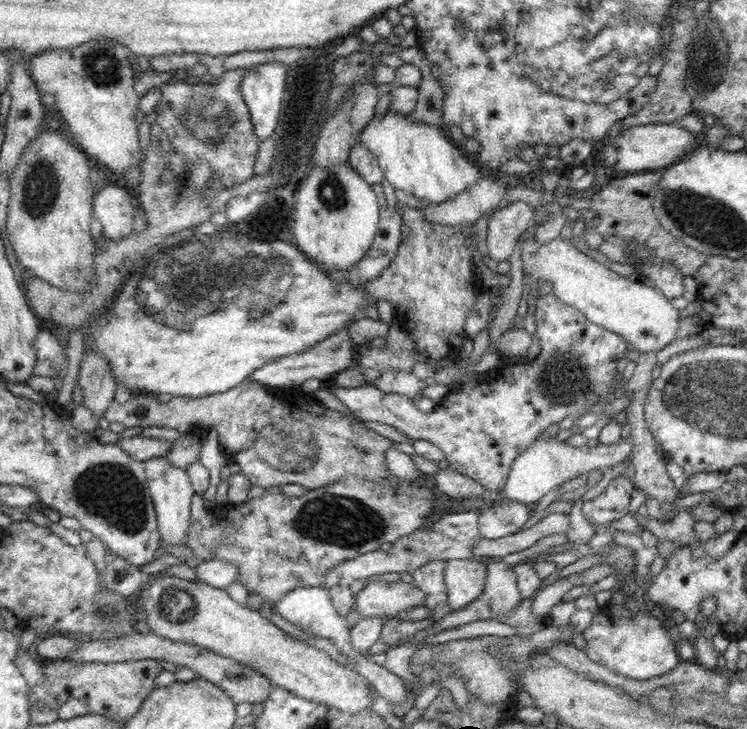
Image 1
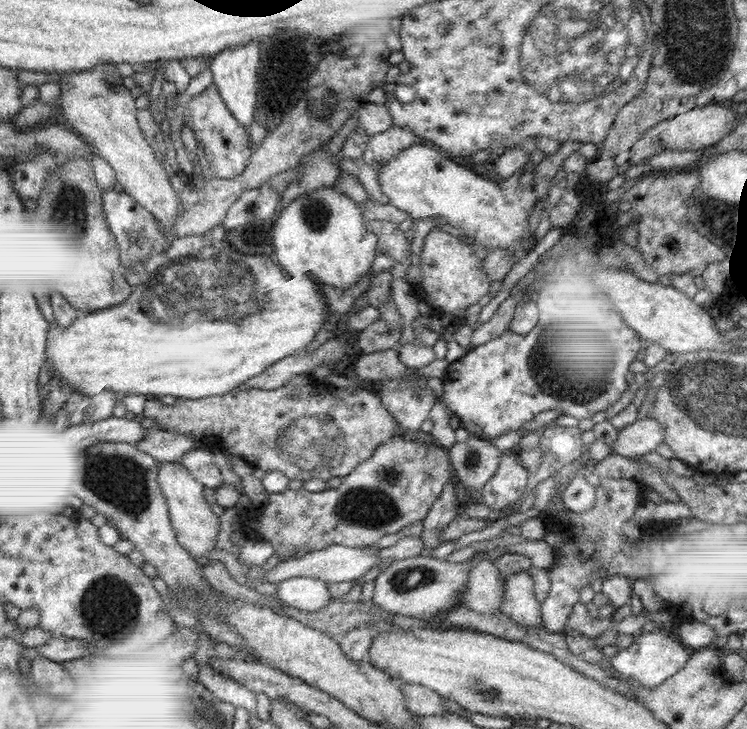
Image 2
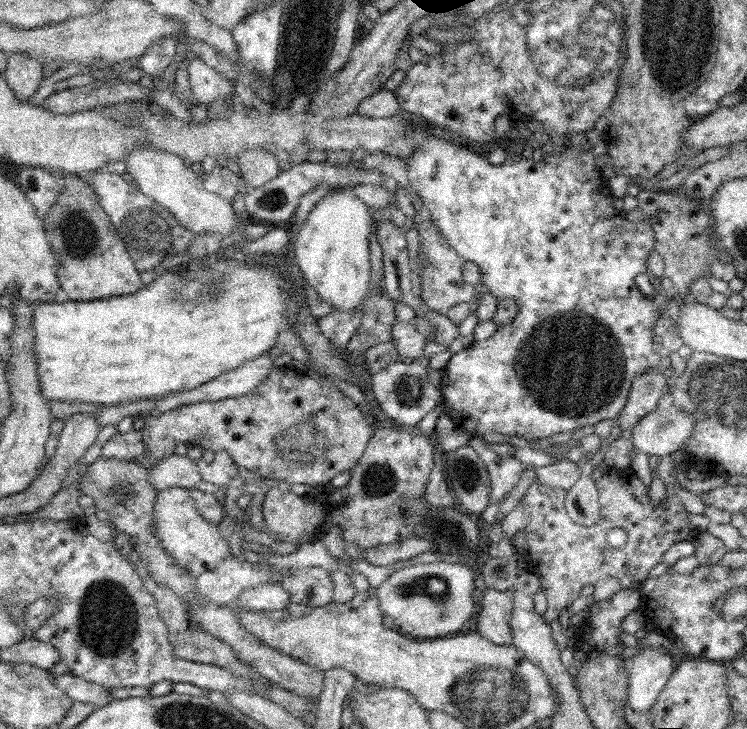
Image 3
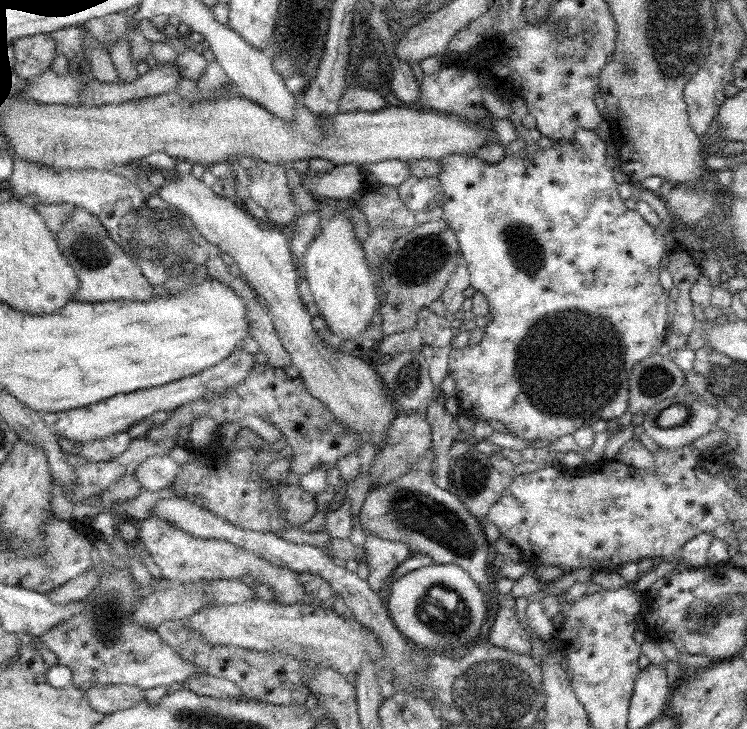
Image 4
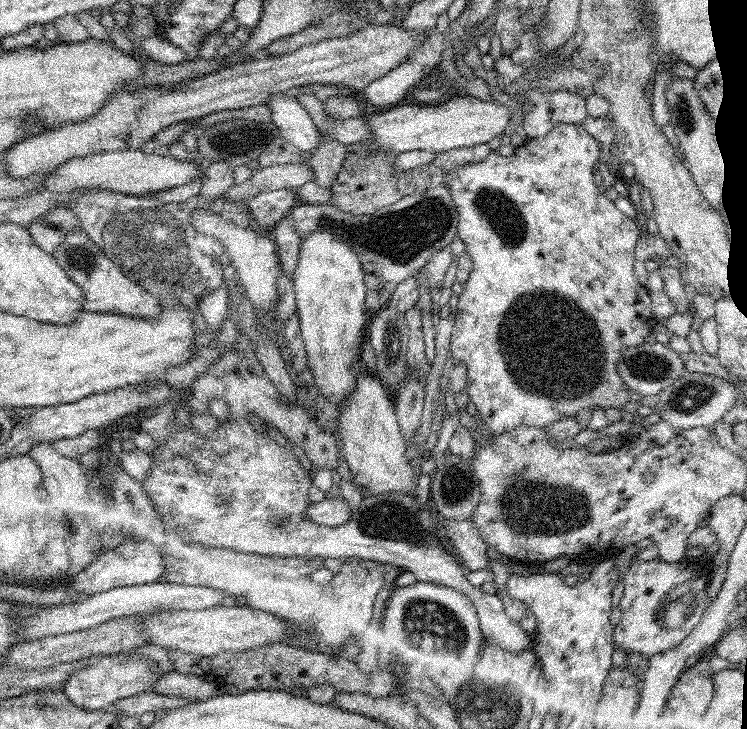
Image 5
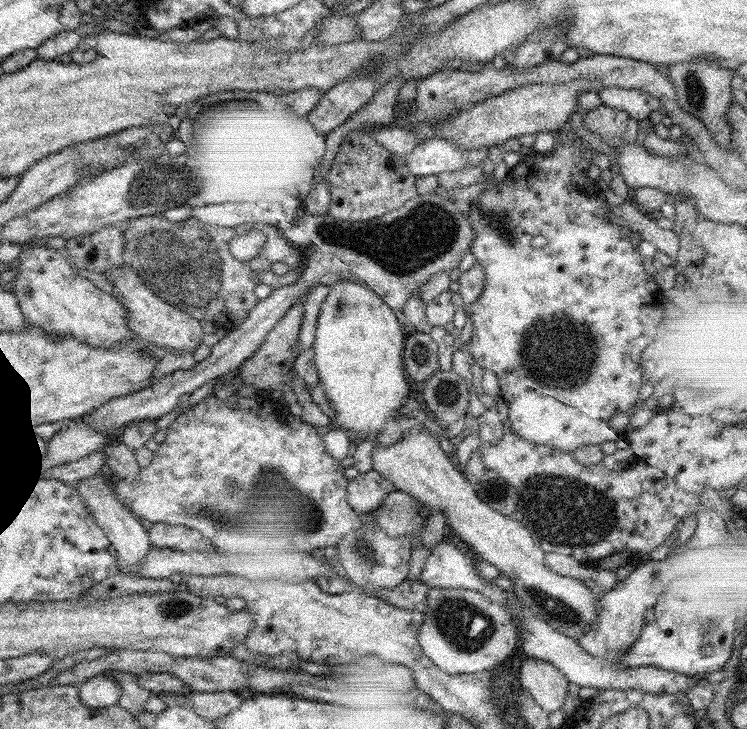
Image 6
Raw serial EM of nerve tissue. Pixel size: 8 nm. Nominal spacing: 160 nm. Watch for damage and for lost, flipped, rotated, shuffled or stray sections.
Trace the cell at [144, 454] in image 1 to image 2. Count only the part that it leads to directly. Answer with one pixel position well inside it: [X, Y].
[114, 430]

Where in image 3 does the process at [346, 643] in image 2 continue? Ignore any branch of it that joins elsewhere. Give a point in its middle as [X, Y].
[338, 682]

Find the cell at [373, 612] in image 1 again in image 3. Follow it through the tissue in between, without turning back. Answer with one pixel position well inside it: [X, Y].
[429, 601]

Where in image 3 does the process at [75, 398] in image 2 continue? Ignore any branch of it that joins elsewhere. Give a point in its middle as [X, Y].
[80, 431]

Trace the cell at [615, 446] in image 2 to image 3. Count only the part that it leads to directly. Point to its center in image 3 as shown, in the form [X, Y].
[664, 431]

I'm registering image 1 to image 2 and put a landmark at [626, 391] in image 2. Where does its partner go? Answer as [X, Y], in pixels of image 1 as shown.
[622, 394]

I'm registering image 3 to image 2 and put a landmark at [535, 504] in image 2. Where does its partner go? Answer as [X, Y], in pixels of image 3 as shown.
[529, 514]

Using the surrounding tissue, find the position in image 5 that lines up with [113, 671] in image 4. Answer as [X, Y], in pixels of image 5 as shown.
[111, 684]

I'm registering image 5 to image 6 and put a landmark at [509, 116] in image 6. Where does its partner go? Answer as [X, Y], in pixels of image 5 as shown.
[509, 117]

